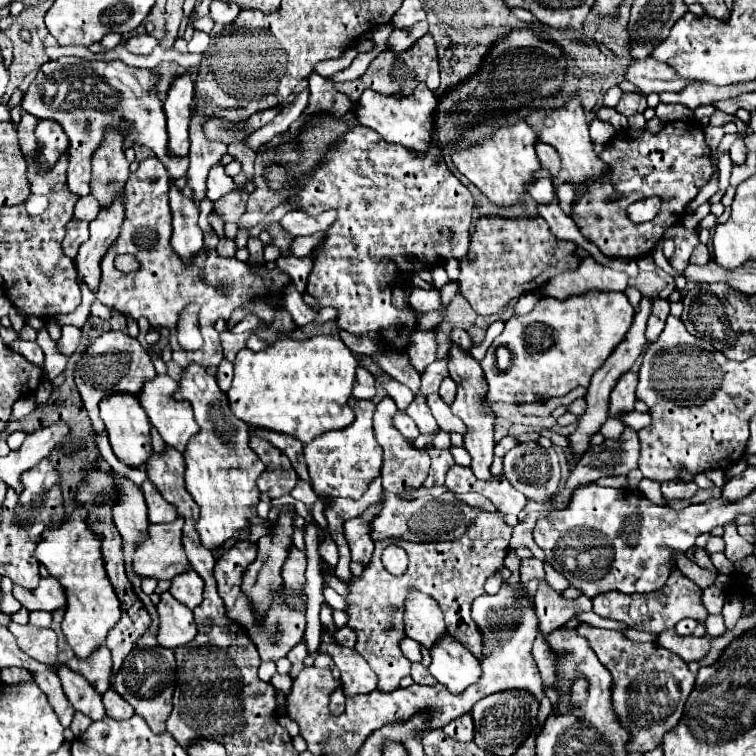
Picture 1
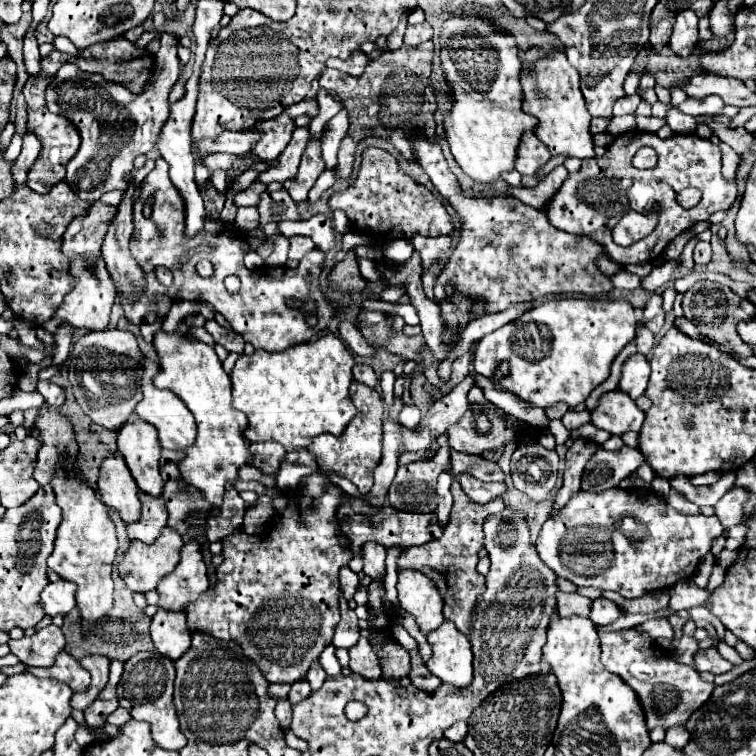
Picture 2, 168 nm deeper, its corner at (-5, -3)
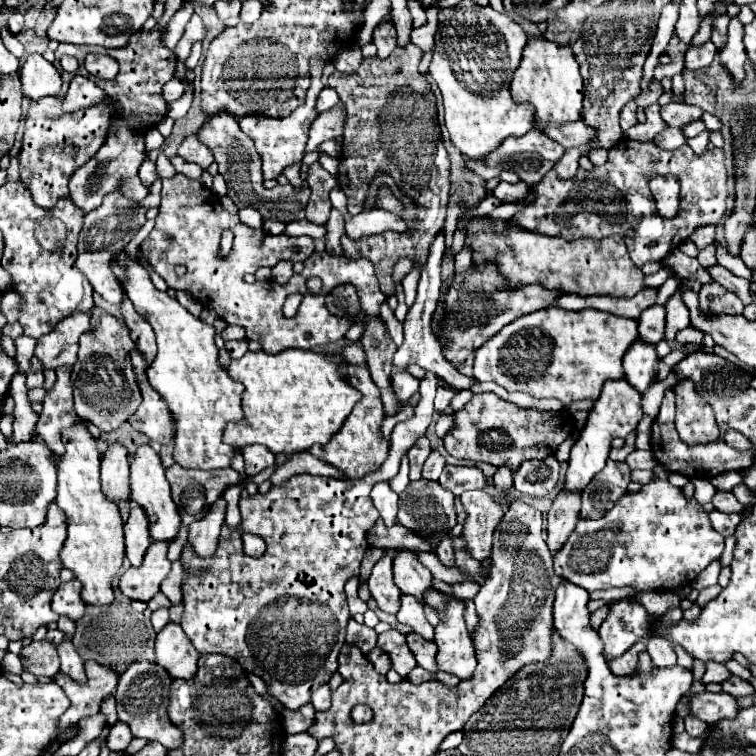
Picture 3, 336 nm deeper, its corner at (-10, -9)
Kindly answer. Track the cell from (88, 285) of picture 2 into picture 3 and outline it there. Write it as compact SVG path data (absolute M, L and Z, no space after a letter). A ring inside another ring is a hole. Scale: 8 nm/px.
M86 311L82 315L70 315L70 319L62 319L62 323L58 323L58 327L50 331L50 335L38 339L36 357L42 361L44 369L58 369L62 365L76 363L78 339L92 329L90 319L92 311Z

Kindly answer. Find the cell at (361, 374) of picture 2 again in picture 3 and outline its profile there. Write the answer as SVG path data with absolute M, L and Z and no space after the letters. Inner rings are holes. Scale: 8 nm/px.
M356 343L348 345L348 347L344 349L344 353L340 353L340 355L342 355L342 357L346 357L346 361L348 361L350 365L358 365L358 367L368 367L368 363L366 363L366 355L364 355L362 347L358 347Z

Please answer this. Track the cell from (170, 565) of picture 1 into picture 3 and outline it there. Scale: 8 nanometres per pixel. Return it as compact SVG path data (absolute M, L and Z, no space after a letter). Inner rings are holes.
M152 543L144 555L140 567L130 567L120 577L120 589L126 597L138 601L150 601L158 591L160 583L168 577L172 563L168 559L168 543Z

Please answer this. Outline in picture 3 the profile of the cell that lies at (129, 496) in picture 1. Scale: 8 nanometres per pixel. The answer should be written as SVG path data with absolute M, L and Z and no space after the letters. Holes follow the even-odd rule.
M110 445L102 455L102 491L114 503L130 501L130 459L122 445Z

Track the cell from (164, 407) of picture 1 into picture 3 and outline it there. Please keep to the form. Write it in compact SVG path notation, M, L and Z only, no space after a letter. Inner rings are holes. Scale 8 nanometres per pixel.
M134 349L130 353L132 361L136 363L136 375L138 375L138 385L142 391L142 405L138 411L130 417L130 425L144 433L150 441L158 445L168 445L174 439L174 417L170 415L166 403L162 403L160 395L150 387L145 373L145 360L141 353Z

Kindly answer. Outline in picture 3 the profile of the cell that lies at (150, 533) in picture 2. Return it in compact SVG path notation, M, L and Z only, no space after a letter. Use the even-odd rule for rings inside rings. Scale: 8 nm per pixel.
M138 505L130 507L130 517L124 523L124 535L126 535L124 543L126 543L126 557L134 567L142 563L144 553L154 543L148 531L150 531L150 525L146 521L146 511L142 511L142 507Z

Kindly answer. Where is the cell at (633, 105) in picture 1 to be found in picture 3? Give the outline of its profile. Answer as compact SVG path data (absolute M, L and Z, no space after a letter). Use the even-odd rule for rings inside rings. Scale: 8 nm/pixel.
M630 101L630 103L624 105L624 109L622 109L622 113L620 113L620 127L622 127L624 131L638 123L638 121L636 121L636 107L638 107L638 105L636 105L634 101Z

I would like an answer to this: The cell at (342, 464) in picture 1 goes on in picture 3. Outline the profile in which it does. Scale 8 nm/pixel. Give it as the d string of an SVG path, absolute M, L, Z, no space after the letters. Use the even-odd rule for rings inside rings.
M348 367L348 381L362 393L360 403L354 407L350 417L344 421L342 429L330 439L326 445L314 445L310 447L310 453L318 457L320 461L340 469L348 479L362 479L364 475L370 473L370 469L378 469L382 461L388 455L388 441L384 439L382 433L382 421L384 421L384 407L380 399L380 391L376 383L372 381L368 369L360 367Z

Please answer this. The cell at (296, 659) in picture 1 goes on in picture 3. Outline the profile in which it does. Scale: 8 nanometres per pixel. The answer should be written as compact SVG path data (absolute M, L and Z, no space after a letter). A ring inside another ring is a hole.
M306 703L298 711L282 711L282 723L286 733L304 733L314 721L314 707L312 703Z

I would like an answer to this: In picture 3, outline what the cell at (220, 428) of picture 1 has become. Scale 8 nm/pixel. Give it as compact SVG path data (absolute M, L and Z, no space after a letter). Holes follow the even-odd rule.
M118 253L116 265L114 273L122 281L126 297L134 303L136 311L146 315L156 333L158 355L146 373L150 385L160 393L162 401L176 419L174 461L184 469L210 471L230 467L236 449L222 441L222 433L228 423L240 423L244 419L240 409L242 383L230 379L226 369L220 365L218 347L214 343L214 327L202 323L168 293L158 291L152 285L148 271L140 263L128 259L128 255ZM122 265L128 267L126 273L120 269Z

